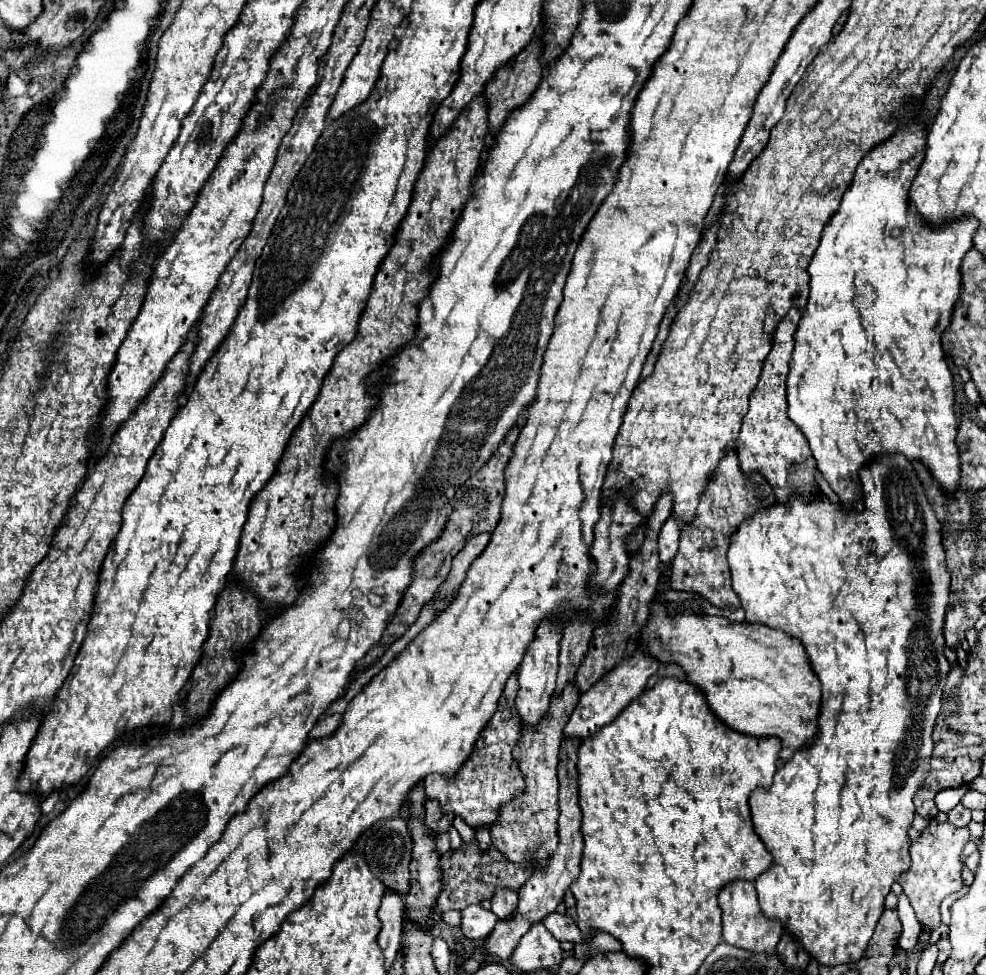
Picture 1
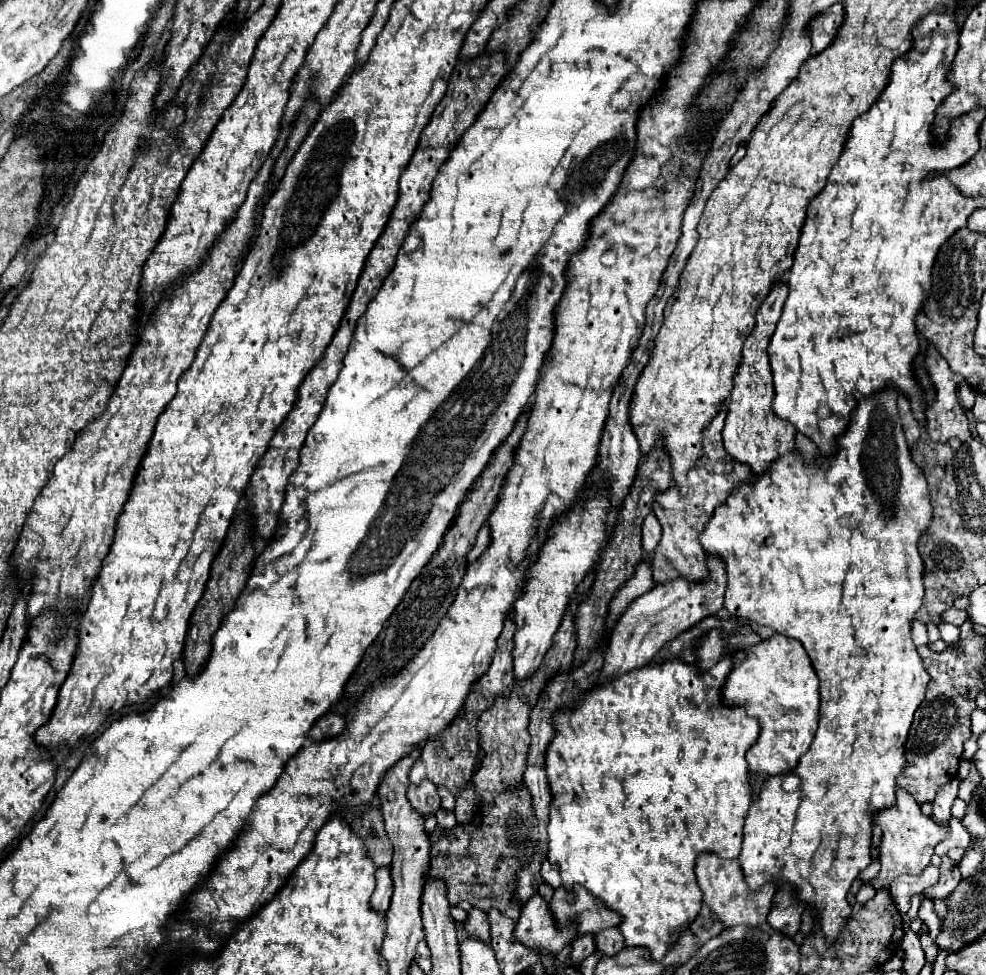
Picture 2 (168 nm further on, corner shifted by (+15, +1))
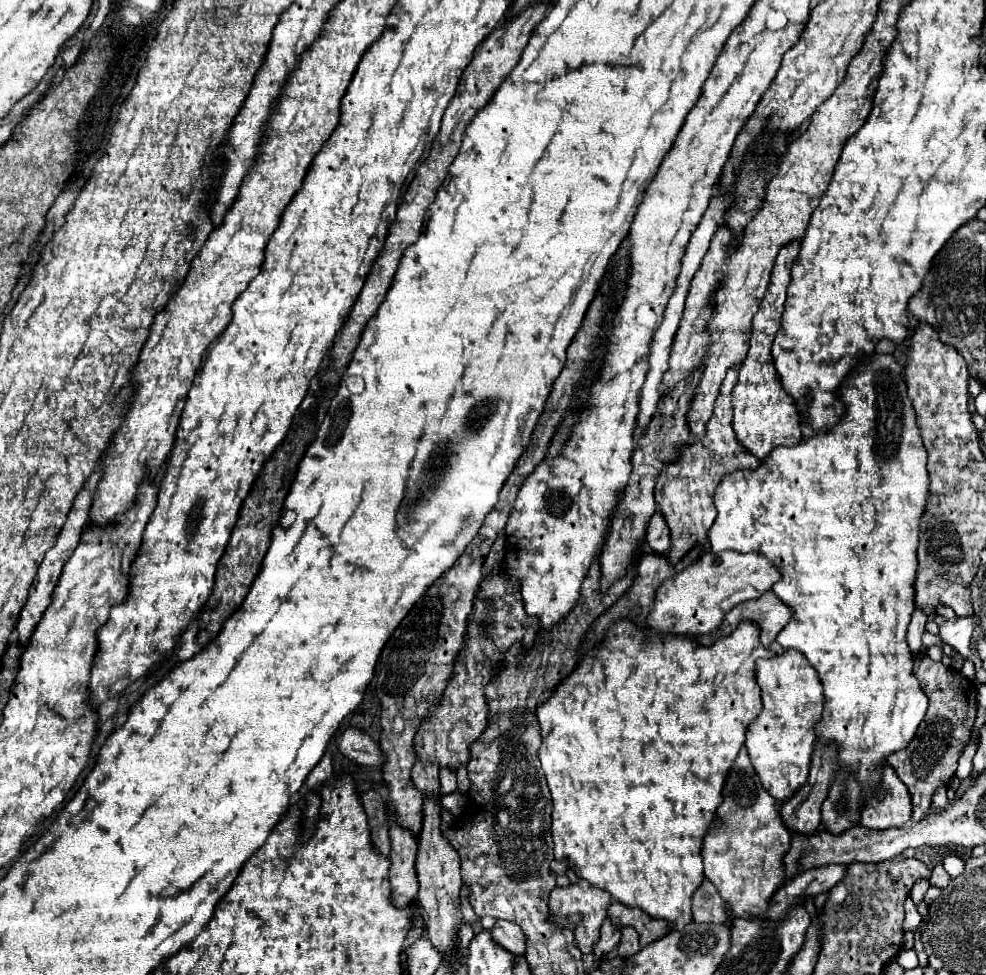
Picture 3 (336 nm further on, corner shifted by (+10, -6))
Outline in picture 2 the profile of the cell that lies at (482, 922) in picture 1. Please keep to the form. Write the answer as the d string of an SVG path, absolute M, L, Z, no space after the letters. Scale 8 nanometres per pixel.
M469 909L467 911L467 919L463 921L463 931L479 941L489 941L489 921L485 917L485 911L481 909Z

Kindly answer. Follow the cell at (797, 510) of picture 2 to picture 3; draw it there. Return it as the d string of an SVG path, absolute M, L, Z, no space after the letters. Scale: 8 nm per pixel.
M876 352L872 360L866 360L866 364L858 364L858 368L854 368L854 372L846 376L846 382L838 386L838 392L844 404L844 416L828 432L816 432L812 438L800 440L796 446L778 446L760 462L758 468L734 470L732 474L726 474L720 480L714 492L714 504L716 504L718 516L714 526L708 532L708 538L712 544L712 552L722 552L722 550L736 550L742 554L760 552L780 568L782 580L776 582L772 590L786 606L794 610L794 616L776 636L776 642L784 648L800 650L806 656L806 660L812 664L812 668L818 672L818 678L824 686L824 710L822 710L822 718L816 724L816 734L826 742L830 740L838 742L840 764L846 764L858 772L856 778L862 784L864 800L866 800L870 794L876 794L876 798L882 798L884 792L874 788L874 784L878 784L880 780L882 764L886 762L888 754L902 750L910 744L928 708L928 698L922 692L912 672L912 652L906 644L906 628L914 612L914 578L918 568L916 550L918 550L918 534L920 534L920 516L924 512L926 498L928 498L928 472L926 472L926 450L920 438L920 428L916 426L916 414L906 394L902 366L898 364L896 356Z

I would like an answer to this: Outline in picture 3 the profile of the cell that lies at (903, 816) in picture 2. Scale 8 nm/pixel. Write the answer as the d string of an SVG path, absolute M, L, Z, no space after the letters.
M888 764L882 766L882 788L884 788L884 798L870 800L870 804L866 804L866 808L862 810L860 822L866 828L874 830L906 824L912 812L910 792Z

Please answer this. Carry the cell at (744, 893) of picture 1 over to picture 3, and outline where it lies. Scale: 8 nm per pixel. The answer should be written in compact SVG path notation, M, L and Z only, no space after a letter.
M746 746L726 776L722 796L724 802L714 816L714 826L704 836L704 876L718 888L736 918L758 918L768 910L770 896L784 880L782 858L790 848L790 832L782 824L774 798L762 788Z

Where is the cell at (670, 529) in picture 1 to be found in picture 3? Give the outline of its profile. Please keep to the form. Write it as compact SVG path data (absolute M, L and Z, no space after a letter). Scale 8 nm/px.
M656 512L646 528L646 544L652 552L664 554L670 548L670 530L660 512Z

